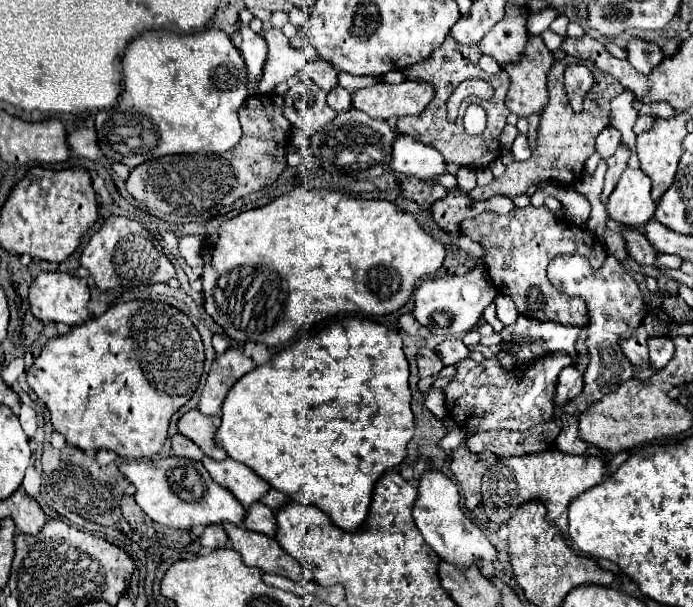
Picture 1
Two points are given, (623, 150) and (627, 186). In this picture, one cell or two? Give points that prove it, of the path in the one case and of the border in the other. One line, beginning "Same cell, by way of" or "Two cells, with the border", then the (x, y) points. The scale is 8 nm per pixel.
Two cells, with the border (606, 203), (612, 191), (616, 188), (622, 173), (627, 168)

